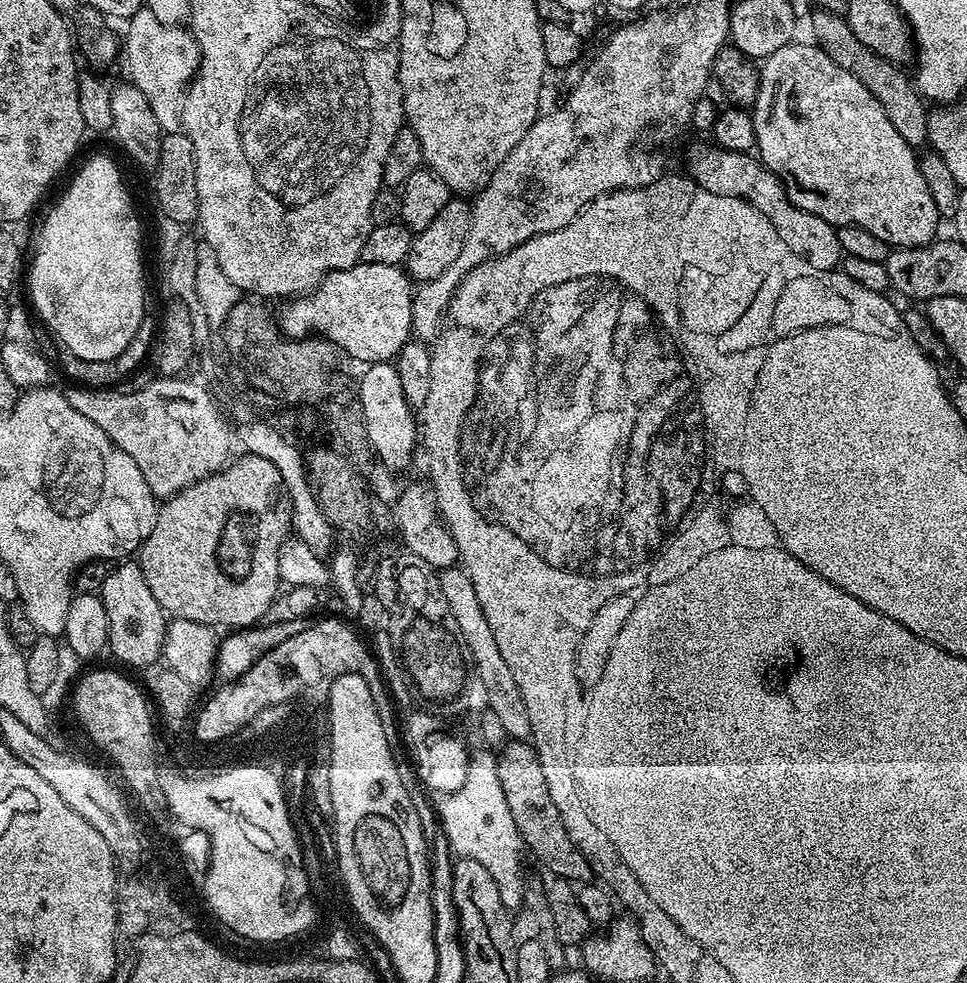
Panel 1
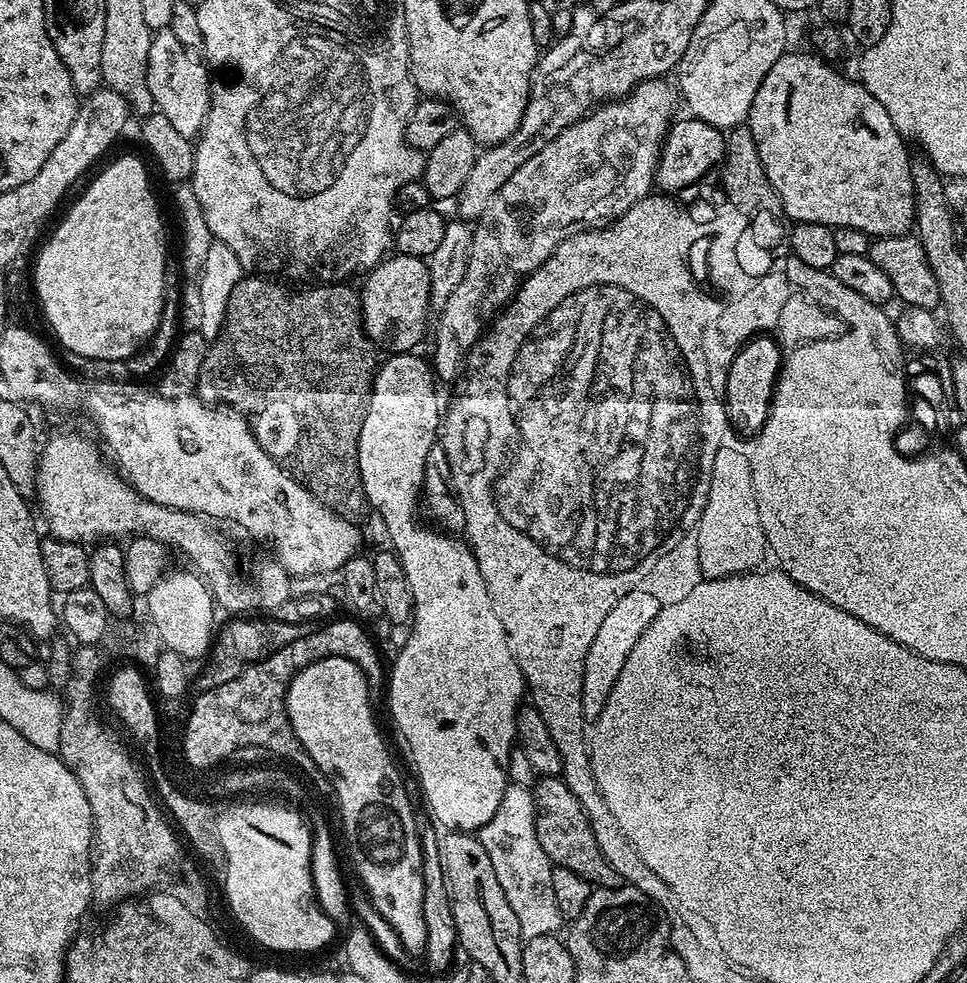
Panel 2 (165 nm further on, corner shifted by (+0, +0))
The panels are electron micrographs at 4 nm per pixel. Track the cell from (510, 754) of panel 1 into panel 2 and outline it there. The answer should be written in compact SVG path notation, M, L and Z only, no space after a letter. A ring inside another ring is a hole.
M540 776L532 788L532 797L536 803L536 829L538 842L542 850L552 860L557 868L574 870L578 878L586 878L586 882L593 888L619 888L622 881L620 875L610 866L602 850L598 848L598 841L594 838L594 830L590 830L590 822L574 794L566 786L566 782L559 776Z

